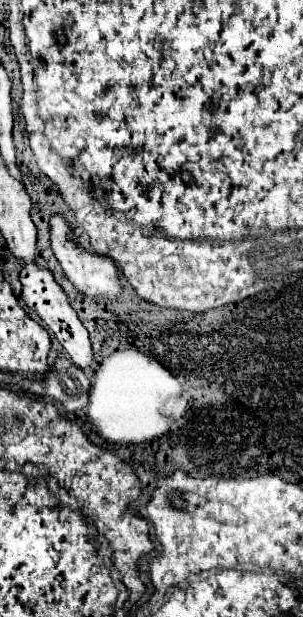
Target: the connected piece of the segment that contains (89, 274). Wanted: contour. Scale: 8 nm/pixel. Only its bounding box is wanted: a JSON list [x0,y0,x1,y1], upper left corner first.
[50,215,122,301]

